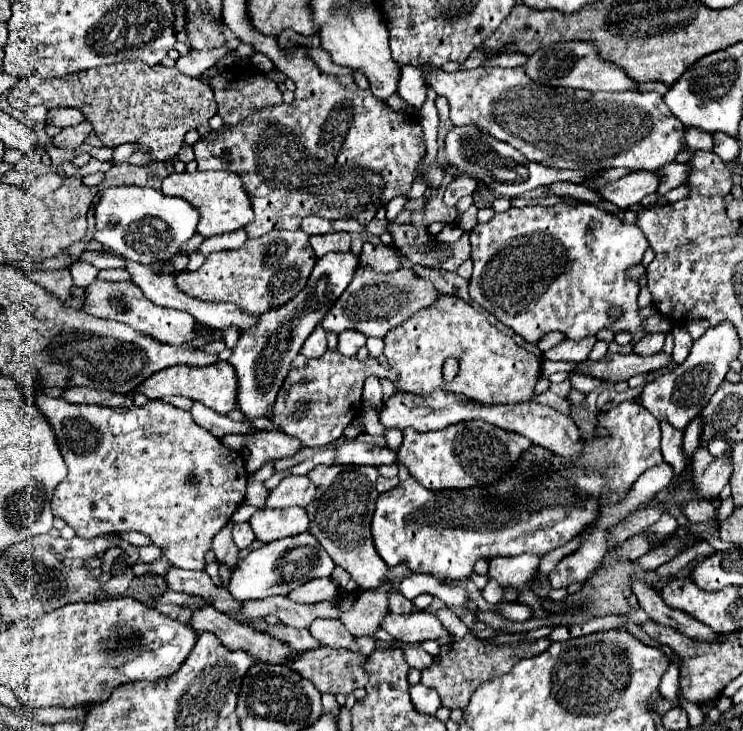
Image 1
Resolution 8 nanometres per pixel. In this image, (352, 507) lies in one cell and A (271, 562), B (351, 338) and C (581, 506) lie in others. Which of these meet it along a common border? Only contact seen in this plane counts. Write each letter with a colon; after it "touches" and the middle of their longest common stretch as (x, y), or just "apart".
A: touches (322, 547)
B: apart
C: touches (372, 538)

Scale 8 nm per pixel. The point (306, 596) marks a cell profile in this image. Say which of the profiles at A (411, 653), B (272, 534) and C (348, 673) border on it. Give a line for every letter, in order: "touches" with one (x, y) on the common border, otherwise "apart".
A: apart
B: apart
C: apart

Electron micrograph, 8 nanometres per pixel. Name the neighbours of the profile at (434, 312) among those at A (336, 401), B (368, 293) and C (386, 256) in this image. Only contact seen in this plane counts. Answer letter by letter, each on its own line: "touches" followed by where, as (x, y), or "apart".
A: touches (398, 375)
B: touches (411, 315)
C: apart

